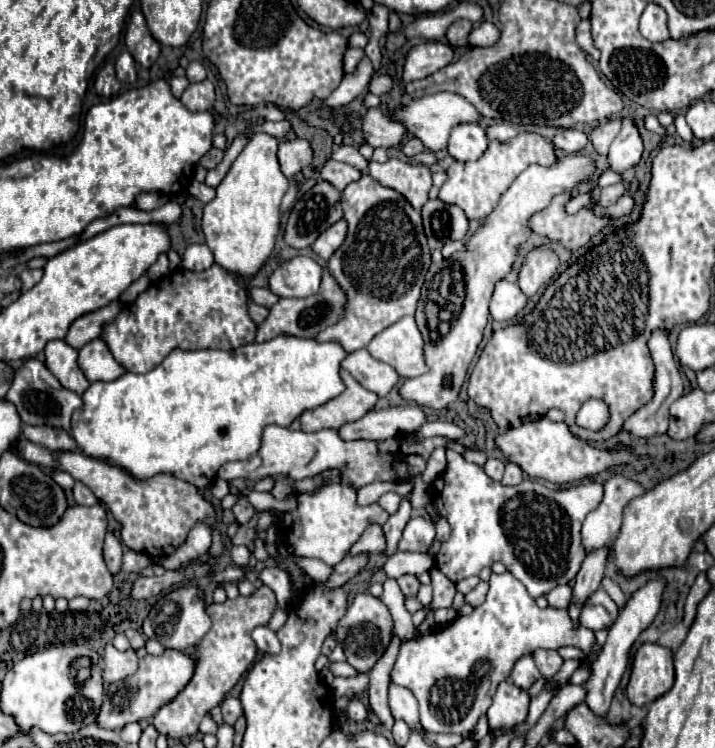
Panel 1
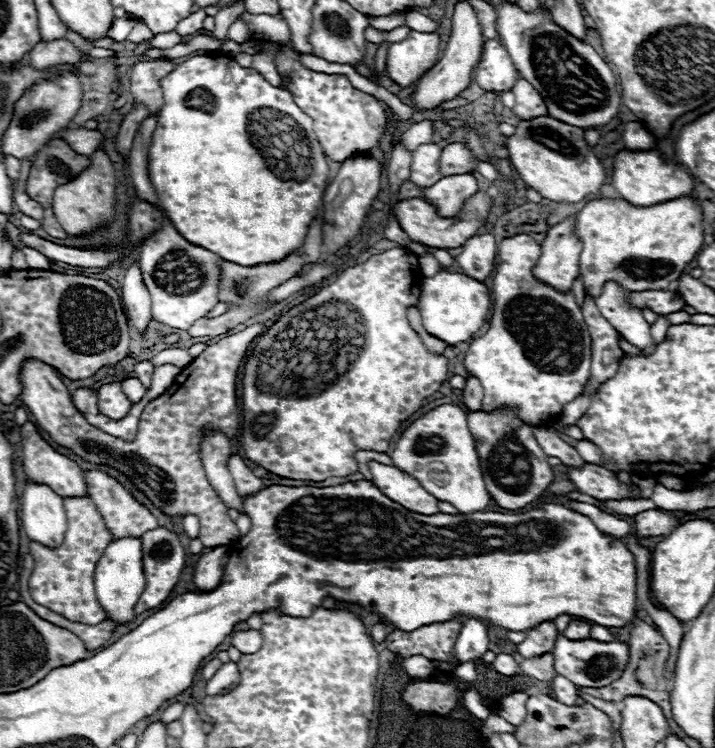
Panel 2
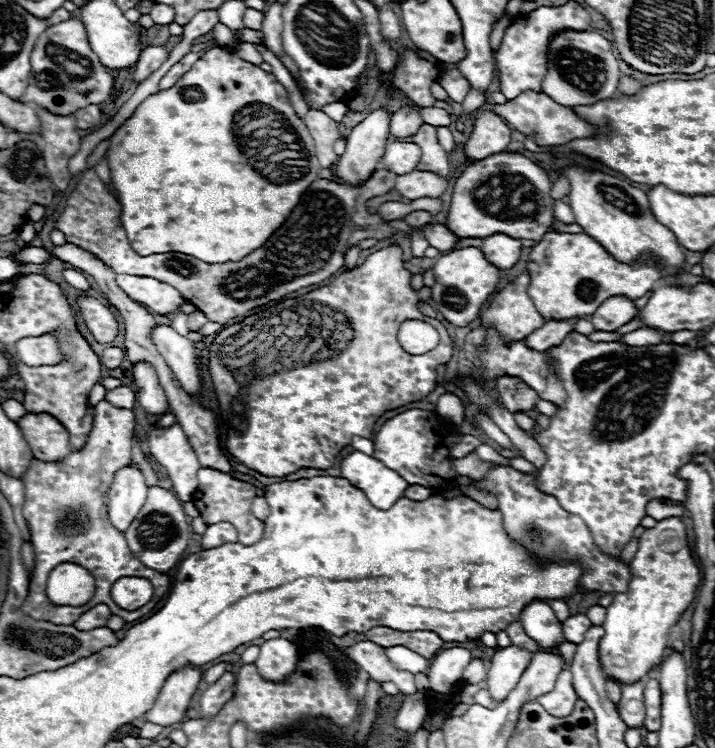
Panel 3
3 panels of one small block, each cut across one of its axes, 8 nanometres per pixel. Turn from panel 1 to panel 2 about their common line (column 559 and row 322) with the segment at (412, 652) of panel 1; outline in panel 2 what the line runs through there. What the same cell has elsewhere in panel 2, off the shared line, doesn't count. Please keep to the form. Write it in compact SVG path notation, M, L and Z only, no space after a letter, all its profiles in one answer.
M608 282L604 284L602 294L596 298L596 306L600 314L614 326L614 330L642 352L640 356L650 356L656 352L656 344L650 336L650 324L644 320L638 308L628 308L628 294L630 292L620 288L620 284Z

